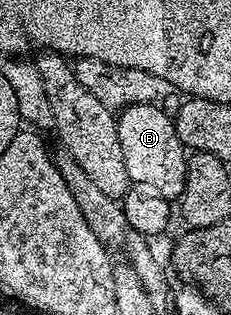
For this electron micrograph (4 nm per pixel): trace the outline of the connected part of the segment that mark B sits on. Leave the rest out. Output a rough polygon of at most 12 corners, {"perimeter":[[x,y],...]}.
{"perimeter":[[156,103],[117,115],[135,183],[180,200],[187,148]]}

